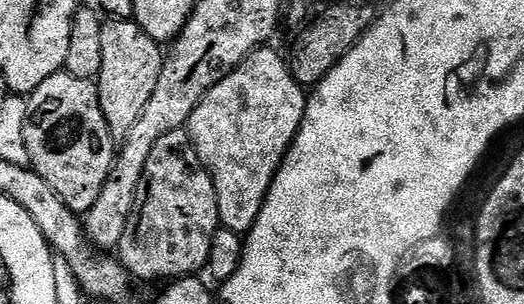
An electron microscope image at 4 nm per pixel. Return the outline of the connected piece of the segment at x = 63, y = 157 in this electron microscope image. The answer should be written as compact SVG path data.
M60 72L44 79L40 87L29 94L27 100L27 118L24 119L24 143L27 144L29 168L46 180L64 199L64 203L73 213L84 215L100 199L100 191L104 191L104 183L114 170L116 142L110 136L110 128L104 119L104 111L100 107L98 87L94 81L76 79L68 72Z

